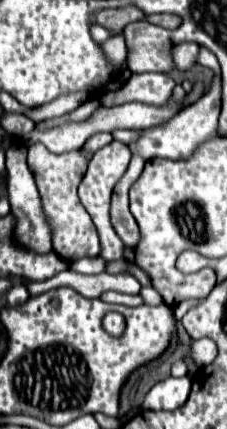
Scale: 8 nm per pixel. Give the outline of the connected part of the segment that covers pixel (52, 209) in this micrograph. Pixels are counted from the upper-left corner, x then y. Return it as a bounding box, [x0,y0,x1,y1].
[27,142,101,262]

